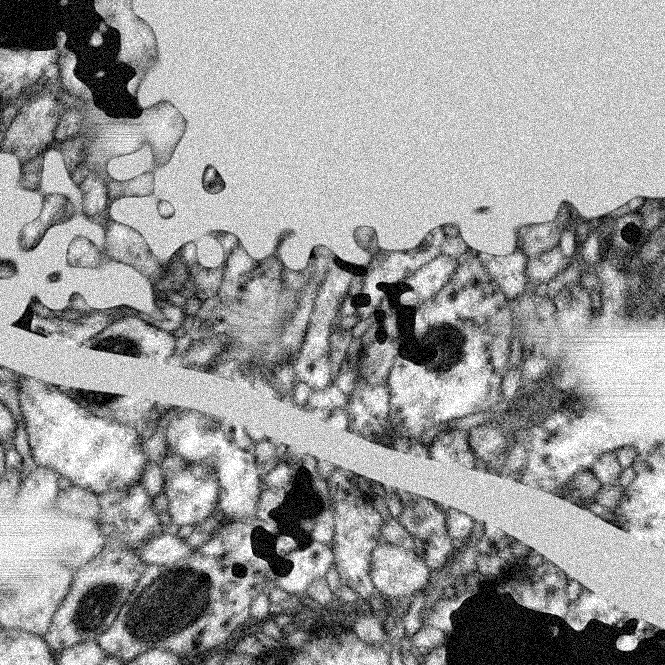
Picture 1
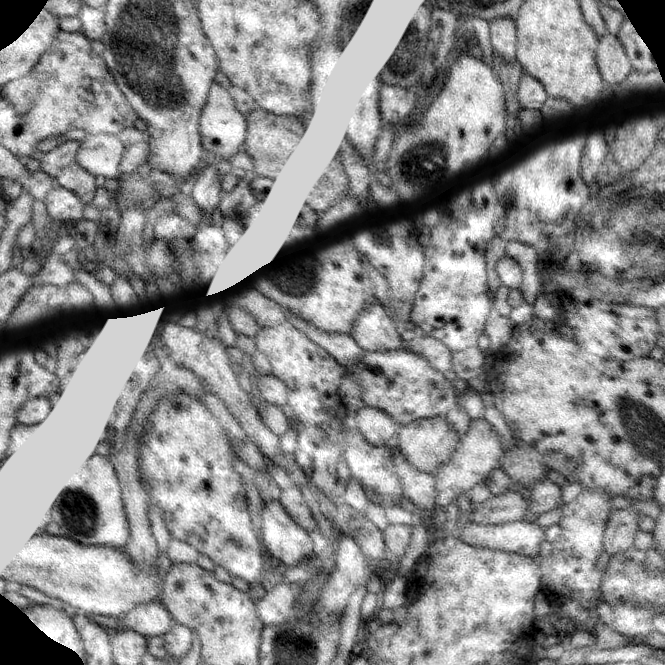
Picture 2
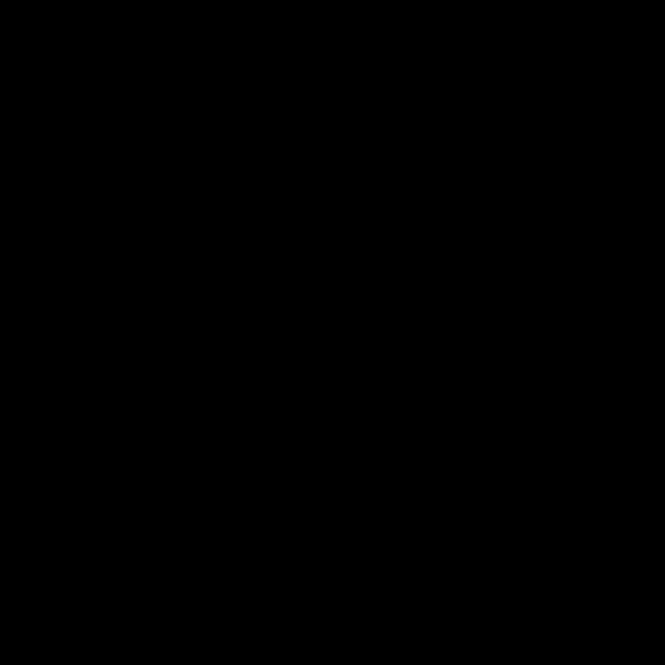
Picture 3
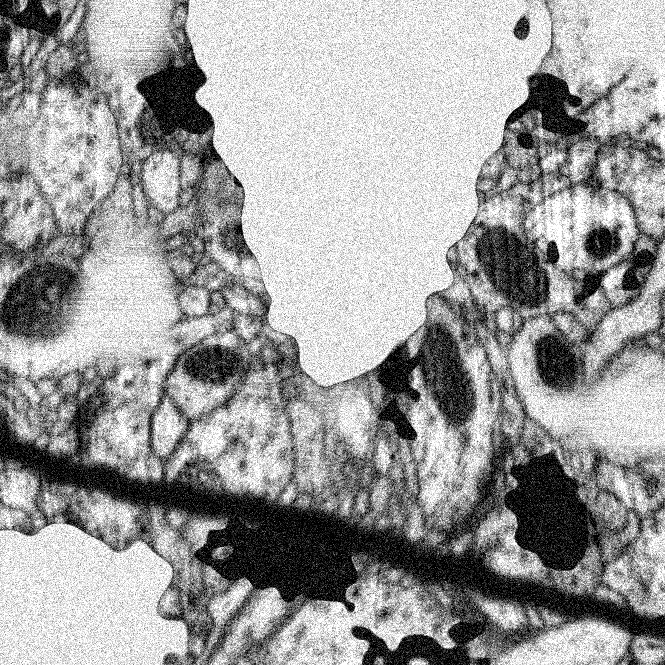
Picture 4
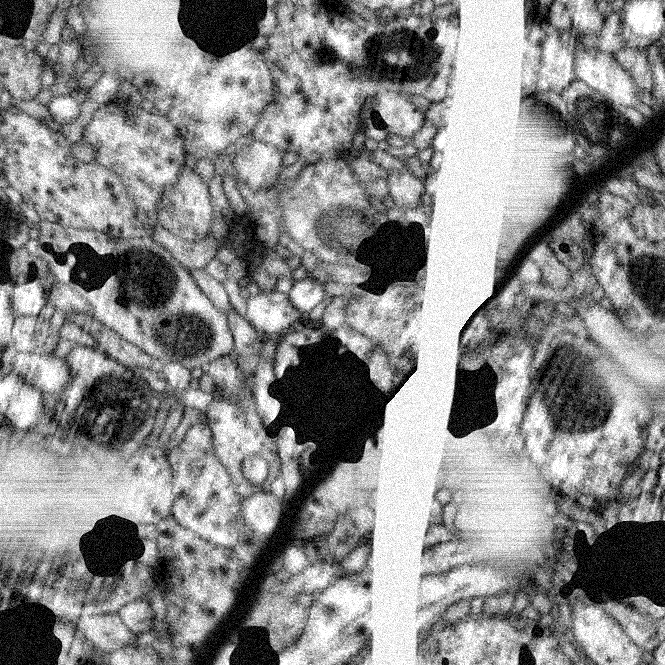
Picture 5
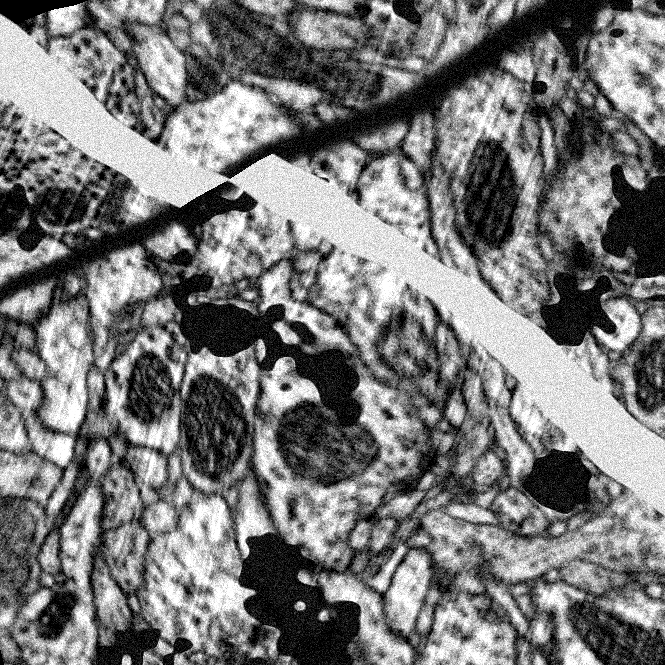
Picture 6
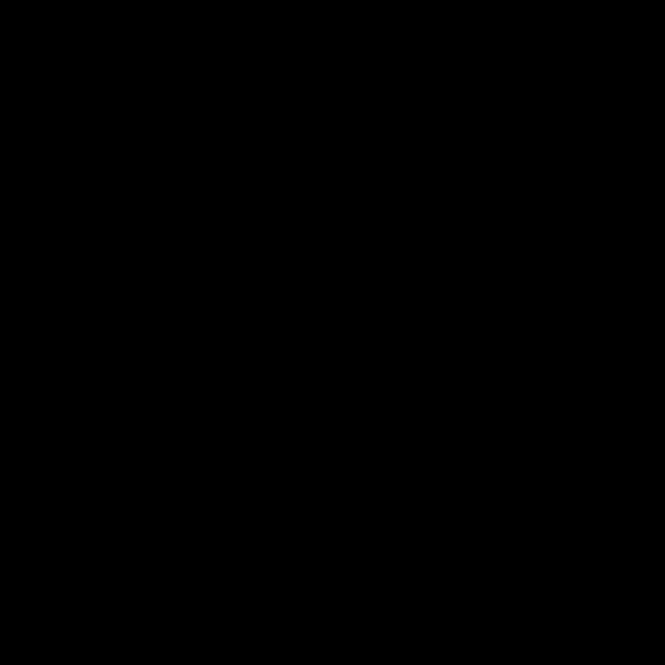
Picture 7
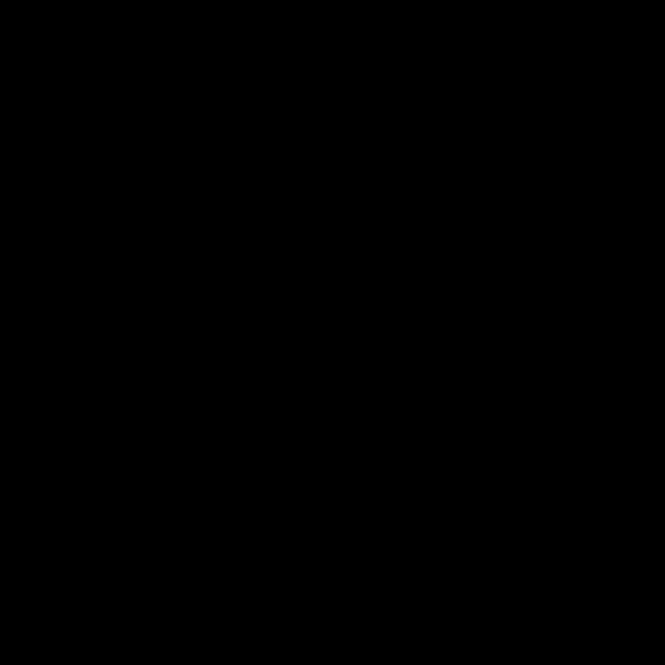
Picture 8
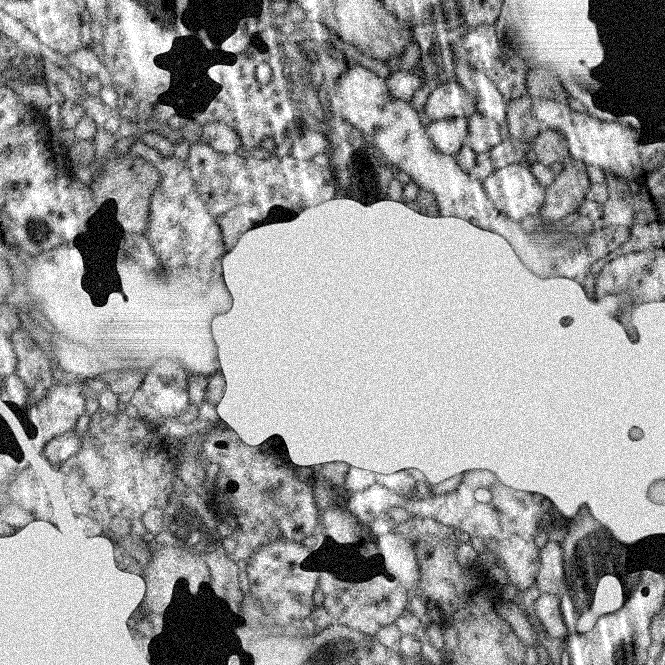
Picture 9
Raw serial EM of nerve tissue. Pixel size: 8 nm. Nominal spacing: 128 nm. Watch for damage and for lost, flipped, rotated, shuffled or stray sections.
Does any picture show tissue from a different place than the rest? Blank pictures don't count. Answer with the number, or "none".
6

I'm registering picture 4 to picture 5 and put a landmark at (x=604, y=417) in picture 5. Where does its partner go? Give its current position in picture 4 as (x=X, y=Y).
(x=476, y=409)

